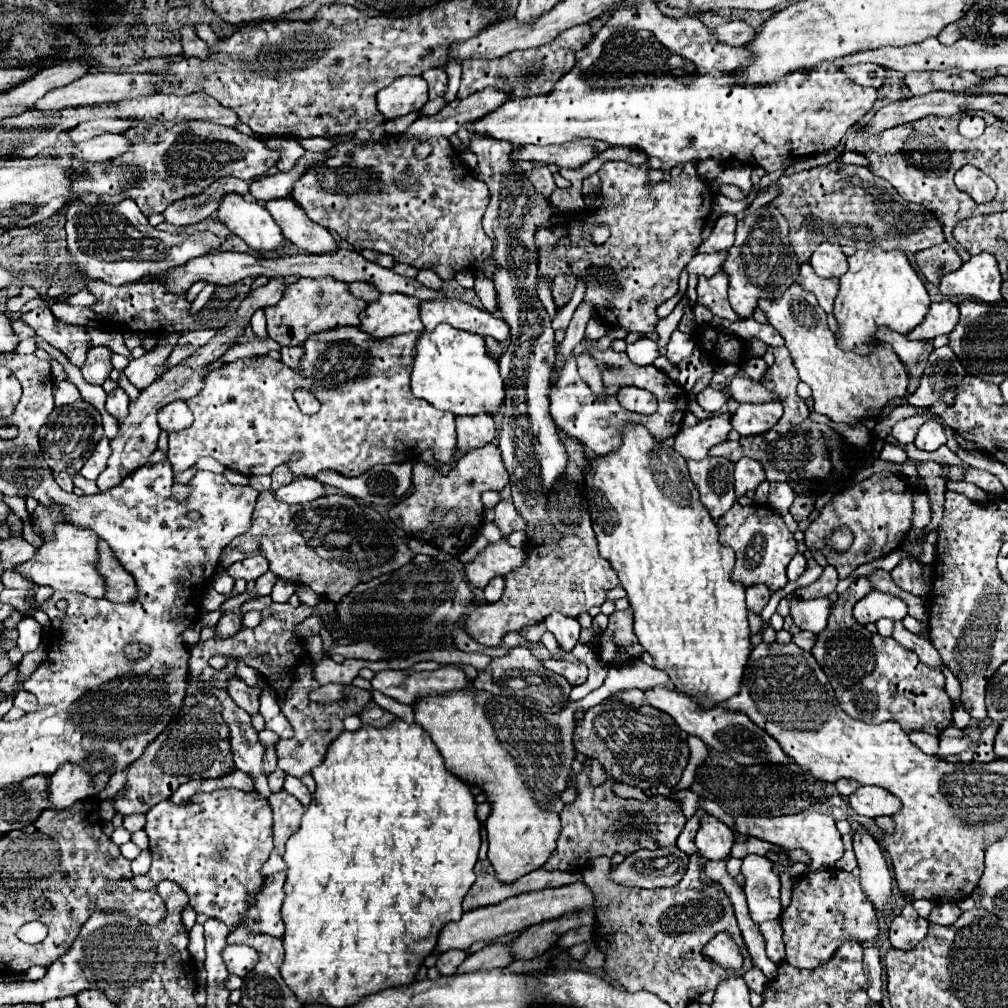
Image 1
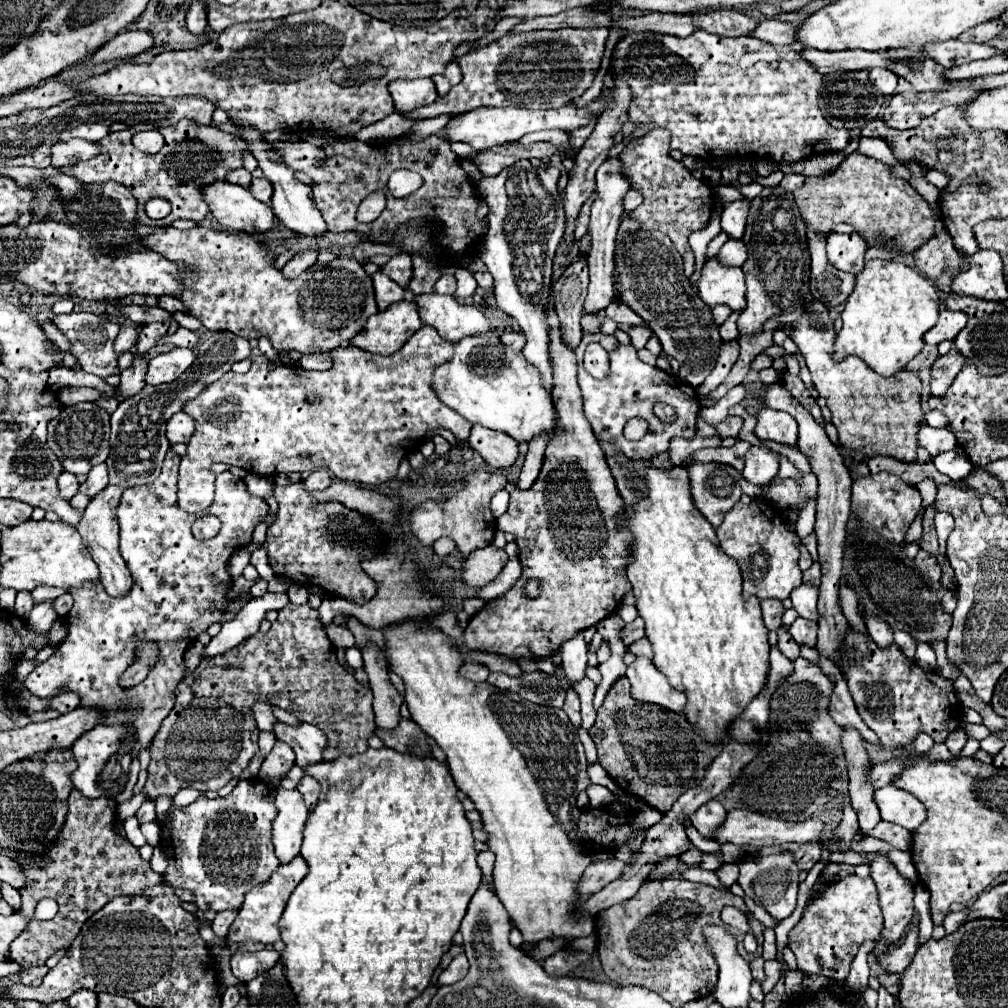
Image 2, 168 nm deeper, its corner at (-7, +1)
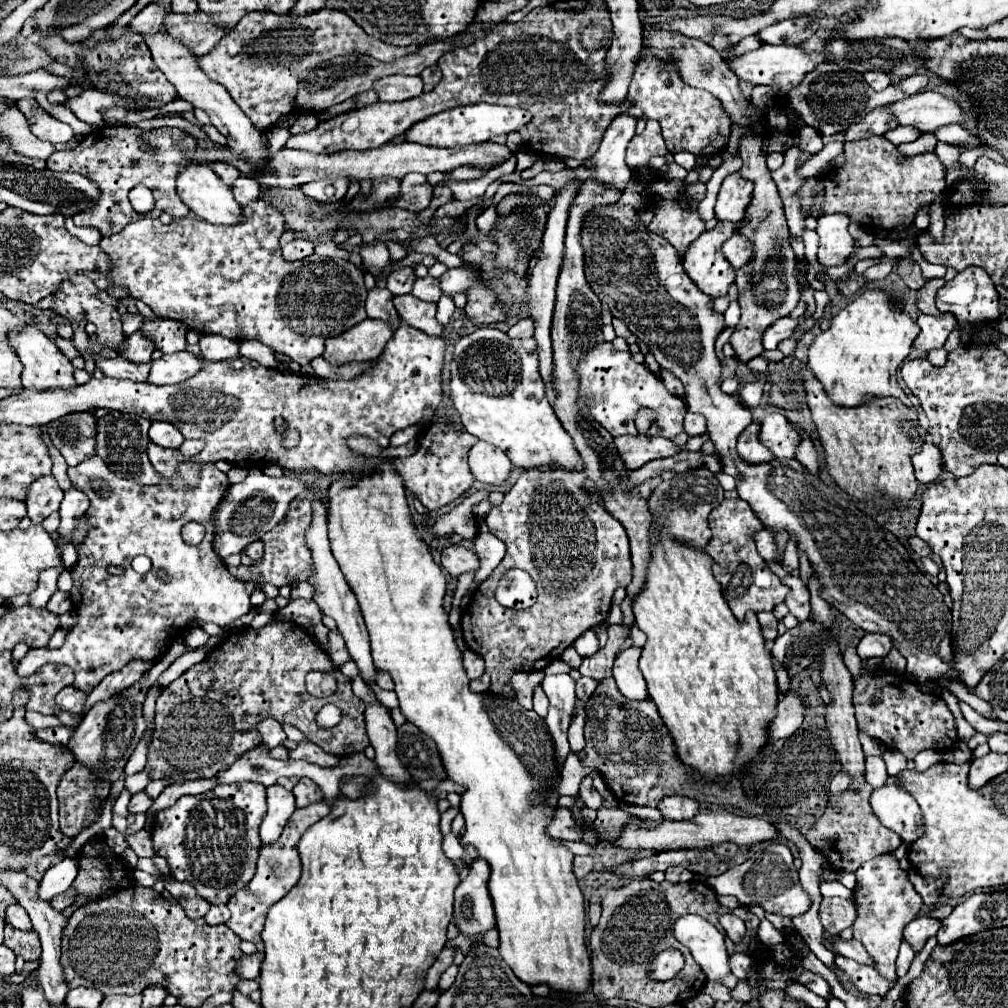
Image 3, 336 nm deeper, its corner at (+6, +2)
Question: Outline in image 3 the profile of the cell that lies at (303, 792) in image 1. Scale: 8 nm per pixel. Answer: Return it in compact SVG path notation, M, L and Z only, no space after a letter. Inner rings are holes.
M303 777L303 779L295 785L293 795L295 795L295 799L297 799L297 807L307 807L309 803L317 803L317 801L323 799L323 793L319 791L317 783L313 783L313 781L307 779L307 777Z

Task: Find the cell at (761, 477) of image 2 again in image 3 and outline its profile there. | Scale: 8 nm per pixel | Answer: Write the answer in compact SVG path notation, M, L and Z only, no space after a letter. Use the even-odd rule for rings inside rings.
M753 421L739 435L737 451L747 463L765 463L765 461L773 459L771 451L767 451L767 447L763 447L763 443L759 443L759 421Z

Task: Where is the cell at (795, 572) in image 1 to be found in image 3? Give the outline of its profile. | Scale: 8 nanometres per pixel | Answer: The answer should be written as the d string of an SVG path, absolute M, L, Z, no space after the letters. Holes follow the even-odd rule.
M761 529L761 531L755 533L755 545L757 545L759 555L761 555L765 561L773 561L773 559L775 559L775 555L777 555L775 537L773 537L767 529Z

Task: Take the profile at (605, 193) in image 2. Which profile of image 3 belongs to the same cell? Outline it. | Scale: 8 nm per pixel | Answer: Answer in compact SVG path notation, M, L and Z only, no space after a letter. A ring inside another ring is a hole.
M621 113L613 119L609 129L603 135L599 151L593 155L595 165L587 165L589 169L595 171L597 181L615 185L617 189L625 189L627 181L631 179L631 169L625 163L625 149L631 137L635 135L637 127L637 117L629 113Z

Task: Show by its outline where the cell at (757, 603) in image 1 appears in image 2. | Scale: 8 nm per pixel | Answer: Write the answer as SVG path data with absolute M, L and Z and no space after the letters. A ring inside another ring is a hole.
M762 600L762 616L764 616L764 624L768 630L778 630L782 624L782 614L784 614L784 606L780 600Z

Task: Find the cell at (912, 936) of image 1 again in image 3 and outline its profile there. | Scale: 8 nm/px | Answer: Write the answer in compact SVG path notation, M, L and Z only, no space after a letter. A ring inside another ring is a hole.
M841 937L839 939L833 939L831 941L831 949L833 949L833 953L839 953L843 957L849 957L849 959L853 959L857 963L873 965L871 963L871 957L865 953L865 947L859 941L855 941L855 939L851 939L851 941L845 941Z

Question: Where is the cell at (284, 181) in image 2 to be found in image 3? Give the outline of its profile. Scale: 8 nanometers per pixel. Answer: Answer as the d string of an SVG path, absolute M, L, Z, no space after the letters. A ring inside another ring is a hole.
M159 31L159 35L147 35L145 43L153 55L155 65L175 85L179 97L189 101L193 107L201 107L203 111L207 111L207 115L211 117L211 123L229 139L227 147L235 153L251 155L249 163L253 163L257 167L265 165L265 155L269 155L269 147L263 141L261 133L251 125L247 115L237 107L237 103L231 99L227 89L223 85L215 83L213 79L207 79L207 75L203 75L203 69L199 67L199 63L195 63L195 59L197 59L195 53L189 47L185 47L183 43L179 43L179 39L167 35L165 31Z

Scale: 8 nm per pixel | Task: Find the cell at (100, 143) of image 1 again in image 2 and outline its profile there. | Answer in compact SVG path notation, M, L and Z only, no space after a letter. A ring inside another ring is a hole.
M68 140L68 142L56 142L52 146L52 166L62 168L68 164L76 164L80 160L90 160L92 156L98 156L102 152L98 142L90 140Z

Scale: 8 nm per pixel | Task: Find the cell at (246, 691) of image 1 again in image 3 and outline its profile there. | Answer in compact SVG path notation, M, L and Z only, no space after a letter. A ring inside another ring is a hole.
M263 719L259 725L257 725L261 737L263 737L263 745L267 745L269 749L281 745L285 741L285 731L281 727L279 721L275 719Z

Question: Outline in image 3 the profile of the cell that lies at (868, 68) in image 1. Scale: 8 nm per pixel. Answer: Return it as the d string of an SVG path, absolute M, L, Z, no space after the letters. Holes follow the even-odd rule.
M867 71L865 73L865 81L875 89L875 91L883 91L885 87L891 85L891 77L883 71Z

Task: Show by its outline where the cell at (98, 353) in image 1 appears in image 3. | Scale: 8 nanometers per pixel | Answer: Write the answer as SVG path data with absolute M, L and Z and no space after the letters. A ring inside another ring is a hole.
M125 313L125 315L123 315L123 331L125 331L125 335L131 335L131 333L135 333L137 329L141 329L143 321L145 321L145 319L143 319L141 313L135 313L135 315Z

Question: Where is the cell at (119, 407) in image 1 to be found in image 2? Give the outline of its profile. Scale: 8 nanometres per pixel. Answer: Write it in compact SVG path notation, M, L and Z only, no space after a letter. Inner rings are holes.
M136 356L134 362L132 362L132 366L126 368L126 370L120 374L120 378L122 378L122 382L120 382L120 386L118 386L118 388L120 388L120 400L132 398L134 394L138 394L138 392L146 386L146 382L144 382L146 364L148 364L148 360L144 360L142 356Z

